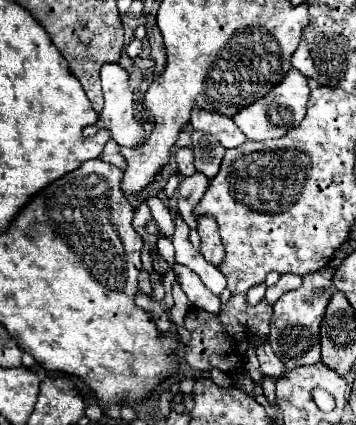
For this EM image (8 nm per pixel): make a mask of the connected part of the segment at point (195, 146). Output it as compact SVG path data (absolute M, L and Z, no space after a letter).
M192 132L192 152L196 172L202 172L208 180L212 180L220 170L226 148L206 132Z

